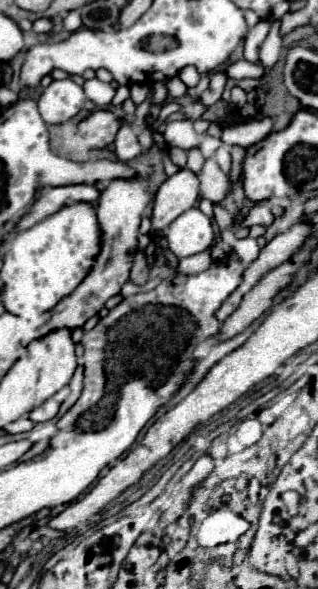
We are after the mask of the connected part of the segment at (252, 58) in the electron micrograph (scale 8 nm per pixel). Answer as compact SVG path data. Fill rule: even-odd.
M262 16L262 20L254 28L250 28L250 32L244 40L244 58L248 62L258 62L258 50L260 50L260 44L264 42L268 30L270 30L270 22L266 20L266 16Z

